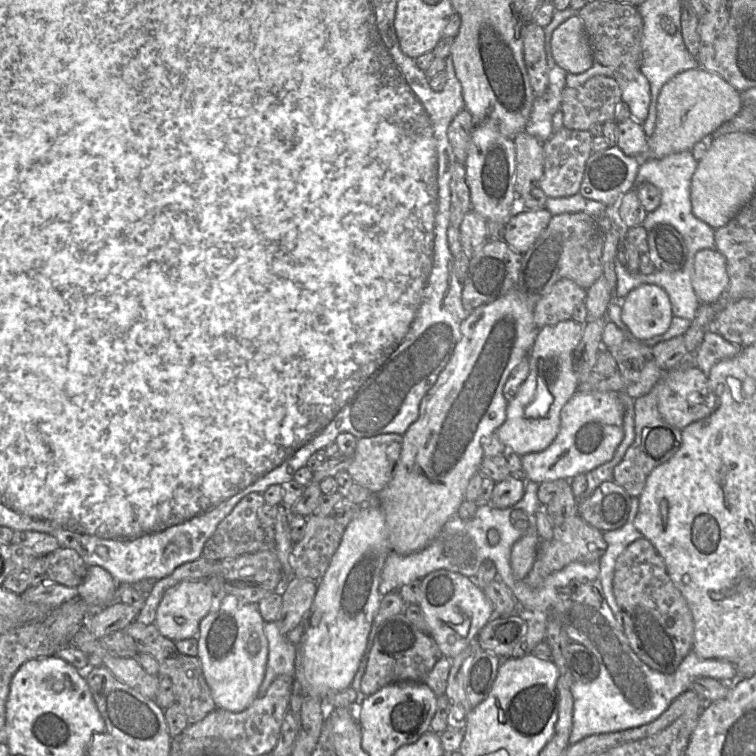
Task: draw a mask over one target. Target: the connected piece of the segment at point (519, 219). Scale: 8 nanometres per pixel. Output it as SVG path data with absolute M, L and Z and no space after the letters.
M516 209L505 223L503 241L513 250L524 254L547 227L552 214L546 210Z

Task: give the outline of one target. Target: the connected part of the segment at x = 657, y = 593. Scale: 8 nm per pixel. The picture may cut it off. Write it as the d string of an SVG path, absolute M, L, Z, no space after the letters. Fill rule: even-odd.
M640 537L618 557L612 587L627 640L639 658L653 669L672 673L692 652L694 623L689 606L671 580L653 544Z

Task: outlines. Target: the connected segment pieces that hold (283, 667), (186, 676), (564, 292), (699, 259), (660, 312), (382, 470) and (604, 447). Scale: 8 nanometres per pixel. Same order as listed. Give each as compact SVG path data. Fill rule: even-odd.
M277 621L265 622L265 635L268 640L269 653L265 677L259 688L258 697L265 695L271 683L280 675L294 678L295 660L298 646L281 633Z
M134 620L123 631L134 639L138 653L150 654L157 660L159 675L172 680L175 700L183 707L190 725L201 721L217 708L198 656L181 653L175 641L163 636L154 623L144 625Z
M570 279L557 281L533 308L538 328L571 319L577 305L585 302L586 290Z
M704 249L694 256L692 286L702 303L716 303L728 283L725 257L716 249Z
M654 284L634 288L622 299L621 310L630 336L641 342L665 333L673 318L668 294Z
M396 433L358 439L346 471L355 483L379 493L392 479L402 444L403 435Z
M577 390L561 410L560 429L551 444L541 451L521 456L524 481L541 484L570 480L610 461L624 437L625 407L619 399L620 393L622 391Z

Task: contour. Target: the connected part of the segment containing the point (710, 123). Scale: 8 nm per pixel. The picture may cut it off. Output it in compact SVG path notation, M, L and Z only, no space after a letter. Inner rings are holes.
M703 68L689 69L675 75L658 96L655 130L648 137L647 152L640 157L640 161L691 150L699 141L708 141L709 135L735 117L742 105L742 95L737 89Z

